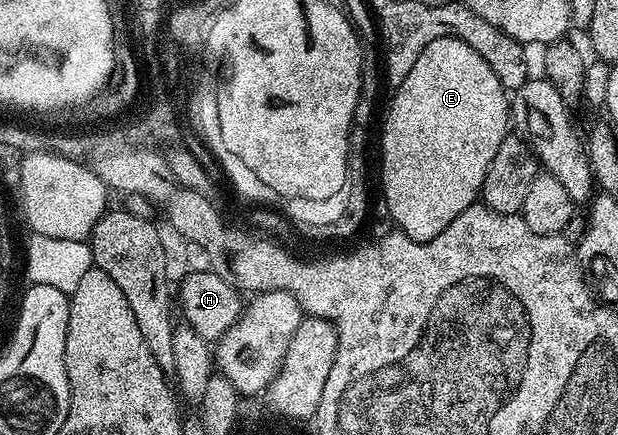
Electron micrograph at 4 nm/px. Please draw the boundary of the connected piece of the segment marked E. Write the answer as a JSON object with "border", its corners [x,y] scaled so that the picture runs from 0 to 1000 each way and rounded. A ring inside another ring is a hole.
{"border":[[[722,83],[694,97],[694,106],[688,106],[688,115],[681,115],[681,124],[675,124],[675,143],[668,143],[668,152],[662,152],[662,170],[655,170],[655,189],[649,189],[649,198],[638,205],[636,218],[639,223],[633,230],[633,251],[628,253],[626,269],[620,276],[620,441],[617,441],[617,457],[629,469],[629,483],[625,494],[639,513],[634,517],[644,531],[652,533],[675,556],[694,556],[701,547],[707,547],[707,538],[714,538],[714,529],[720,529],[720,520],[727,520],[727,510],[733,510],[733,501],[739,501],[739,492],[746,492],[746,483],[752,483],[761,469],[767,469],[777,457],[782,421],[785,418],[785,400],[791,391],[791,372],[798,372],[798,361],[804,356],[804,345],[811,345],[811,326],[824,308],[824,294],[820,294],[820,276],[824,285],[824,211],[822,205],[811,198],[804,170],[798,170],[798,152],[791,152],[791,143],[785,143],[785,133],[778,133],[778,124],[772,124],[772,115],[765,115],[765,106],[759,106],[759,97],[746,97],[746,87]]]}

